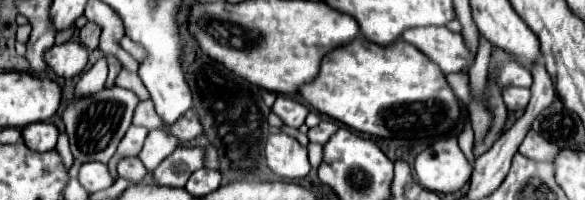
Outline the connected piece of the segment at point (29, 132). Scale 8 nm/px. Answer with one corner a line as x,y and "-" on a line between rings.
32,122
30,126
22,128
24,144
34,152
46,152
56,146
58,128
50,122

